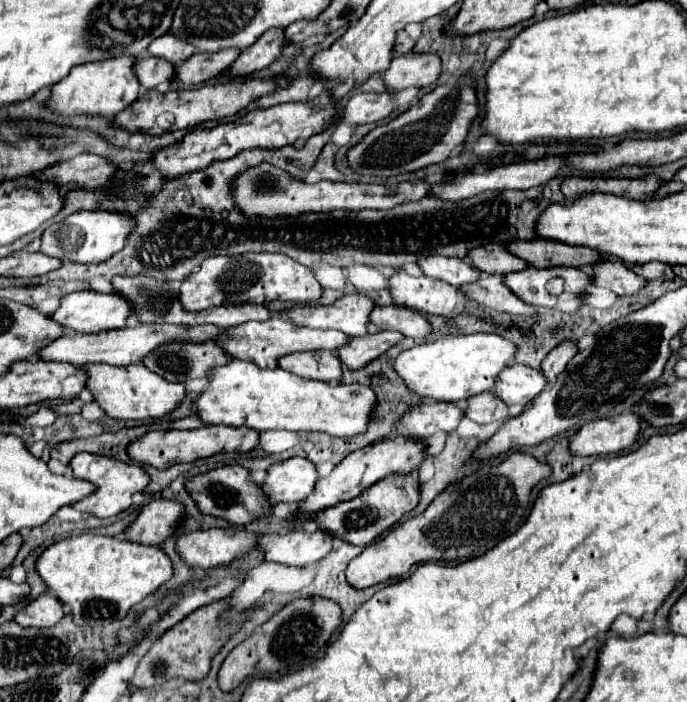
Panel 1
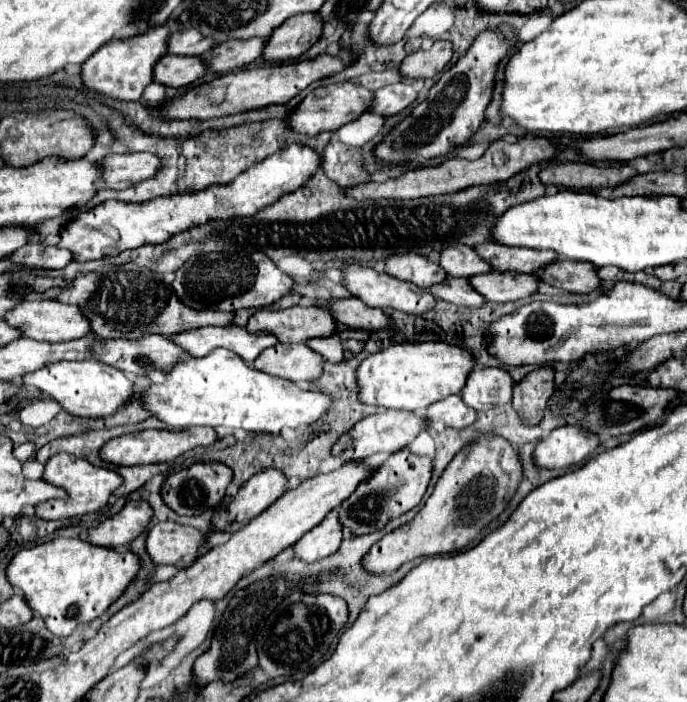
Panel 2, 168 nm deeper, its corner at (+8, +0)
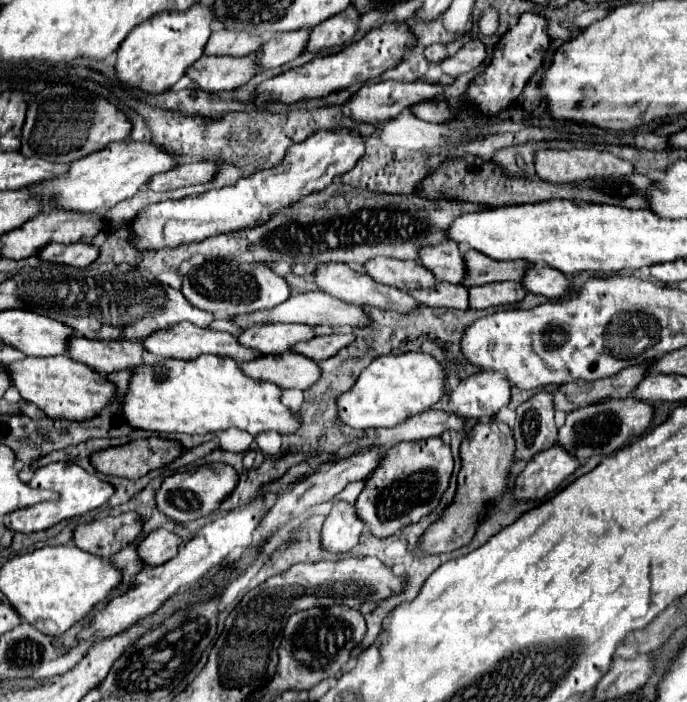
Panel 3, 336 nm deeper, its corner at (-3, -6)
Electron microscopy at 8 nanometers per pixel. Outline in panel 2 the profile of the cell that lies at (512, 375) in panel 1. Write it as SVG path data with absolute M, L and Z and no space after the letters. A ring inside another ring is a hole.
M477 368L469 374L461 396L471 408L483 410L511 402L513 388L515 380L505 368Z

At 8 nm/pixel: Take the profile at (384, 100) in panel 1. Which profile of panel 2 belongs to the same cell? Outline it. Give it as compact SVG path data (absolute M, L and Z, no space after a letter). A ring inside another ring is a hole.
M397 82L385 88L379 88L375 92L375 102L371 110L377 110L377 114L385 114L385 116L395 116L401 114L413 100L417 98L415 90L411 88L411 84L407 82Z

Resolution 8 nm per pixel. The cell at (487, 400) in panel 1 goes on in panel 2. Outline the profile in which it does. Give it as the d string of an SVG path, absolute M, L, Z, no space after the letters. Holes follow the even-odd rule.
M449 396L441 402L435 402L433 406L427 408L425 416L429 418L429 424L443 422L445 426L451 426L457 430L467 428L477 420L477 412L471 406L465 406L461 396Z

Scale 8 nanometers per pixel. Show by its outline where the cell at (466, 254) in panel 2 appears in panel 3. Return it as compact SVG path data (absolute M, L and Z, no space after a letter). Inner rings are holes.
M442 242L442 244L430 244L420 248L420 264L428 268L438 282L450 282L458 284L464 274L464 258L458 250L456 242Z

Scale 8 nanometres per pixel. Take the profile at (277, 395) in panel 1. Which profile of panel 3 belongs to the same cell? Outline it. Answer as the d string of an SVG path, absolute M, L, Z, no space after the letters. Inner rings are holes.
M214 354L196 360L166 358L132 370L120 416L128 426L156 434L208 434L234 426L256 436L264 430L288 434L300 426L298 416L280 402L276 384L252 380L240 372L236 360Z

